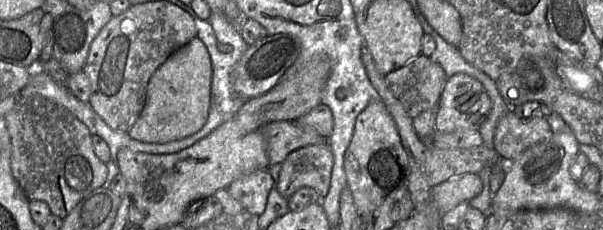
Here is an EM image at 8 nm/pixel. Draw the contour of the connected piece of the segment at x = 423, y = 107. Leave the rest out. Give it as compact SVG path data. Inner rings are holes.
M422 54L384 75L385 85L411 119L437 106L447 78L438 63Z

